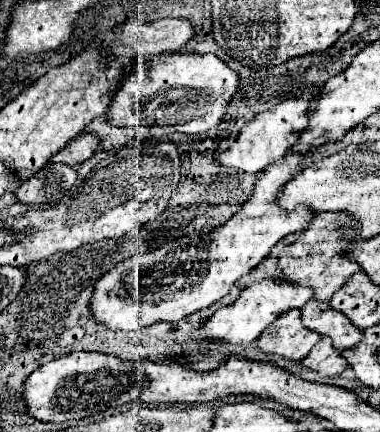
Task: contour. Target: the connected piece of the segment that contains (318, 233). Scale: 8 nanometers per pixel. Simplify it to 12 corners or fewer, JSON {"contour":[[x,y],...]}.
{"contour":[[315,215],[283,281],[329,301],[361,267],[343,253],[345,215]]}

